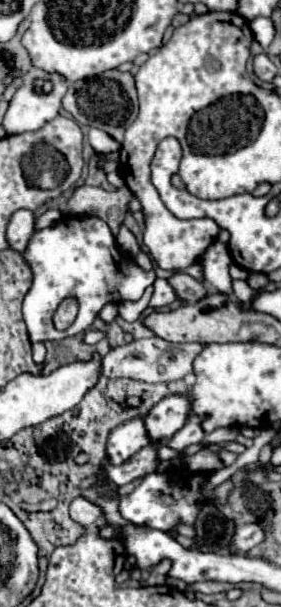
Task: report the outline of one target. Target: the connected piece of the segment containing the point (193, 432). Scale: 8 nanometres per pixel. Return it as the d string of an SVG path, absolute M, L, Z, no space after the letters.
M198 414L190 416L188 422L184 424L184 428L172 436L172 440L170 440L168 446L170 448L176 448L176 450L182 450L182 448L186 448L190 444L200 444L202 438L204 438L204 434L206 434L202 430L202 420L204 418L200 418Z

